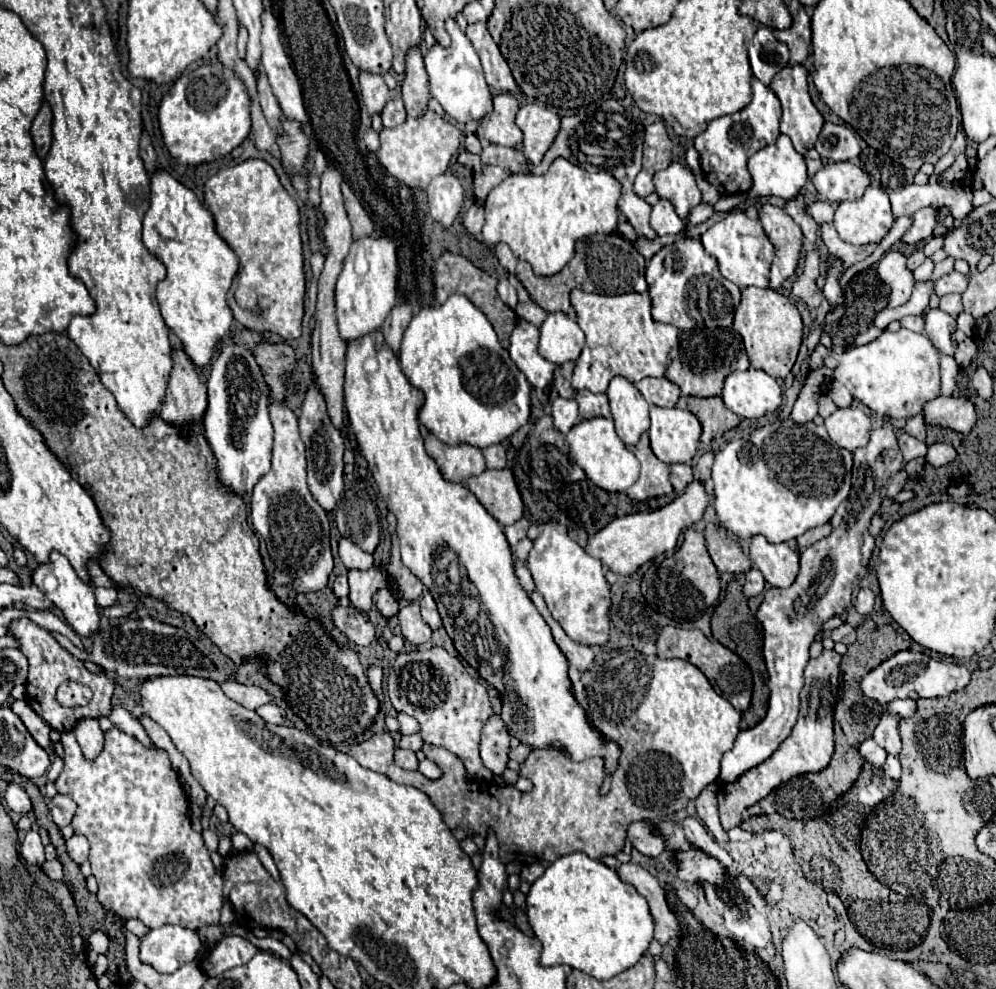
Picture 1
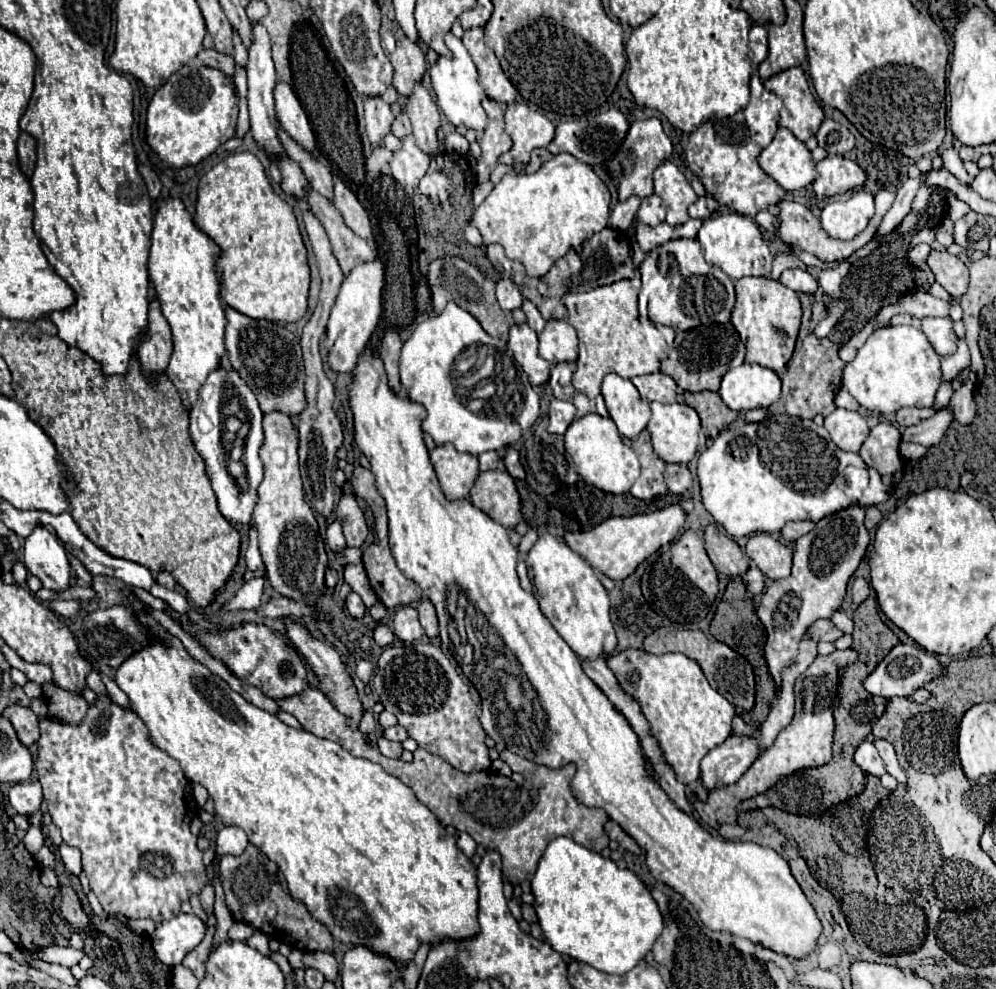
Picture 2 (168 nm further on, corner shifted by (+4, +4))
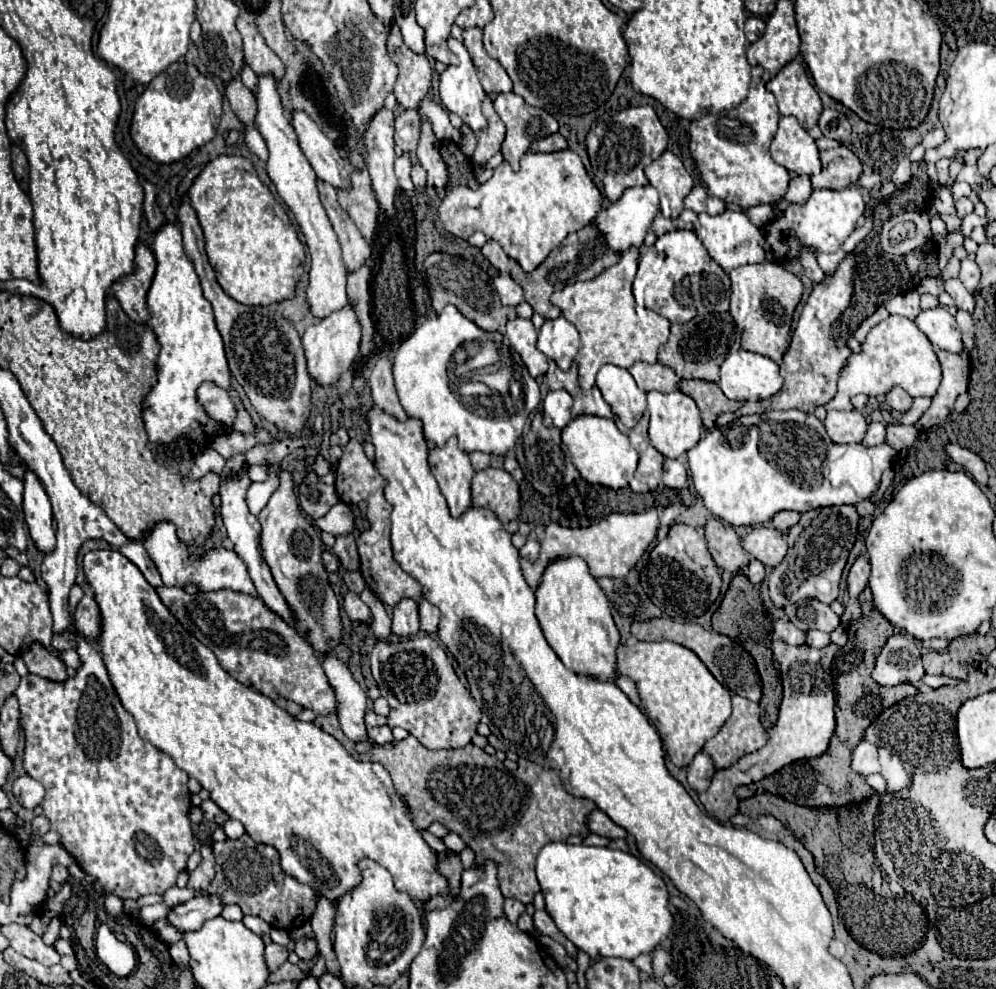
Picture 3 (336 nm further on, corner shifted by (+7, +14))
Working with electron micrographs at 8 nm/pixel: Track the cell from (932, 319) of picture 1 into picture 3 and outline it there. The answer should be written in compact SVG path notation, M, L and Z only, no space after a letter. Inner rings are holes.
M946 306L922 310L916 318L916 324L934 344L934 348L948 350L948 352L962 352L958 324Z

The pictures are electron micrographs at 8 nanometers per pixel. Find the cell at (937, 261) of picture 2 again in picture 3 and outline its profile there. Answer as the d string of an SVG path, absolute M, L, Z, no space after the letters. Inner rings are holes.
M964 258L964 260L962 260L962 266L960 266L958 278L960 278L960 282L962 282L968 290L976 288L976 284L978 284L978 280L980 280L980 268L978 268L978 264L976 264L974 260Z

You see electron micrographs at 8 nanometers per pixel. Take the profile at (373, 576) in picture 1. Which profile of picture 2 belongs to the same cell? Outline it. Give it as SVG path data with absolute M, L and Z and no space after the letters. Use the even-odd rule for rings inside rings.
M351 592L351 594L347 596L347 610L349 610L349 614L351 614L353 618L359 618L359 620L361 620L361 618L365 616L365 612L367 612L363 600L361 600L359 594L355 594L355 592Z

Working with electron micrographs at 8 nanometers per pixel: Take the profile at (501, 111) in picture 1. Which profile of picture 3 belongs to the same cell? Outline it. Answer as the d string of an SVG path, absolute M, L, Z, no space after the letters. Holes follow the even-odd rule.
M490 98L482 102L482 112L488 118L488 126L478 132L478 146L472 156L472 162L478 166L484 166L500 150L504 142L504 122L496 114Z

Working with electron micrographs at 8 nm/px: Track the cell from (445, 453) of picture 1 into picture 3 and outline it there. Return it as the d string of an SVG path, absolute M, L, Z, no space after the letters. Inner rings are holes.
M452 436L442 448L430 450L428 462L452 516L460 516L472 506L470 480L474 476L474 468L470 456L458 448L458 440Z

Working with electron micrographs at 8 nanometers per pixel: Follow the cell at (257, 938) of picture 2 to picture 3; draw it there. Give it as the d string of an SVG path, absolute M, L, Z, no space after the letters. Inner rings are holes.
M270 942L270 944L266 946L266 952L264 952L264 956L266 956L266 964L268 964L268 970L274 972L278 966L282 966L282 964L288 960L288 954L290 954L288 948Z

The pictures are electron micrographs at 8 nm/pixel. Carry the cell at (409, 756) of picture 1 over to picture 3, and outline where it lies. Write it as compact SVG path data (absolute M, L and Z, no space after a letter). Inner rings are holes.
M378 726L378 728L370 728L370 738L380 744L380 746L386 746L390 744L394 738L392 738L392 730L388 726Z

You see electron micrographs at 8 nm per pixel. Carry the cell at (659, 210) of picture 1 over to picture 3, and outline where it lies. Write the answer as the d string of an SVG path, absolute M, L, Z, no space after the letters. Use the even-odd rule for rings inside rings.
M650 184L648 186L636 186L636 188L628 188L628 192L624 192L624 196L618 202L604 208L600 212L600 216L596 216L594 224L596 224L596 228L600 228L606 244L612 250L622 254L630 246L638 246L638 248L642 246L642 240L644 240L658 210L660 210L660 202L658 202L656 188L652 188Z

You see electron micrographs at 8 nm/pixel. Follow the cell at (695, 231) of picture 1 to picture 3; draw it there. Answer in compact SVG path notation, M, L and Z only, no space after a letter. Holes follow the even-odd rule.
M752 68L748 98L732 110L706 114L690 124L690 156L696 160L708 194L742 208L776 204L788 190L790 172L770 156L770 142L778 128L778 106L762 82L762 68Z

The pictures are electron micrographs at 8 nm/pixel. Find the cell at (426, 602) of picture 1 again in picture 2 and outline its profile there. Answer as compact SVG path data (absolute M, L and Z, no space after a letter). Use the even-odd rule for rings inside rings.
M425 598L425 600L419 602L417 612L419 612L419 622L421 622L421 626L425 628L425 634L427 634L429 638L435 638L435 636L439 634L439 628L437 628L437 616L435 616L433 604Z

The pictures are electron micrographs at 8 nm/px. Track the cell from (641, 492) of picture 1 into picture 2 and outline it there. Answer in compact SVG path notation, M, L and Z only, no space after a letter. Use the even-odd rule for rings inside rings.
M643 432L641 438L633 446L635 446L635 452L637 452L639 462L641 462L641 476L633 484L631 494L639 500L651 500L655 496L665 494L667 492L667 486L665 486L665 480L663 480L665 462L653 452L649 434Z

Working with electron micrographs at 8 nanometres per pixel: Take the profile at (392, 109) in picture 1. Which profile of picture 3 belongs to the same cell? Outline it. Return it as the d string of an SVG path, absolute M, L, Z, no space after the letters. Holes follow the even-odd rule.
M402 110L396 116L394 142L402 150L410 152L410 150L416 150L418 136L420 136L420 114L418 114L418 110Z

